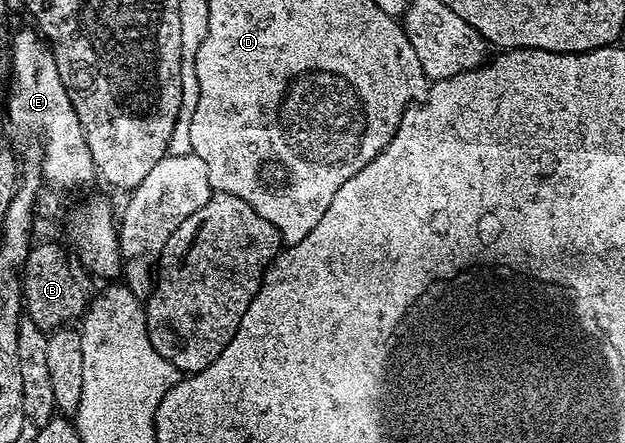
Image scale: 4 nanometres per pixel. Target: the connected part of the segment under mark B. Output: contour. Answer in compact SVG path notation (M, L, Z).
M50 240L31 245L28 260L22 266L22 300L25 317L49 332L81 319L88 306L88 294L86 298L65 252L56 243L46 241Z

